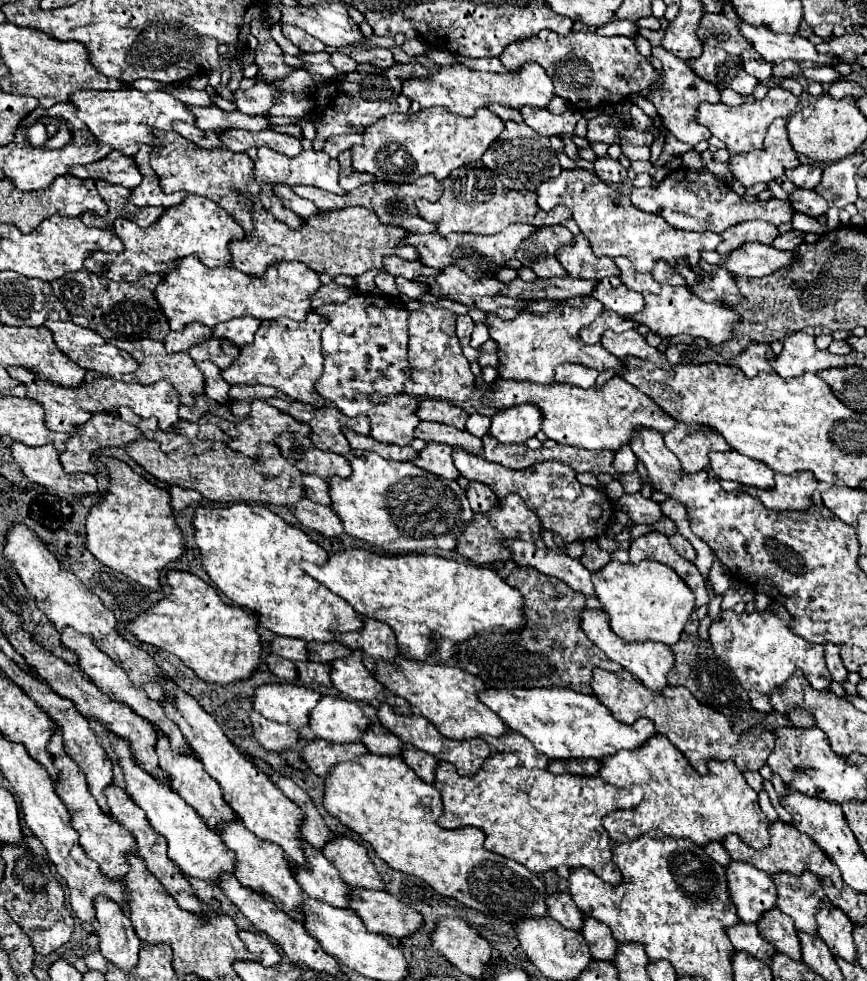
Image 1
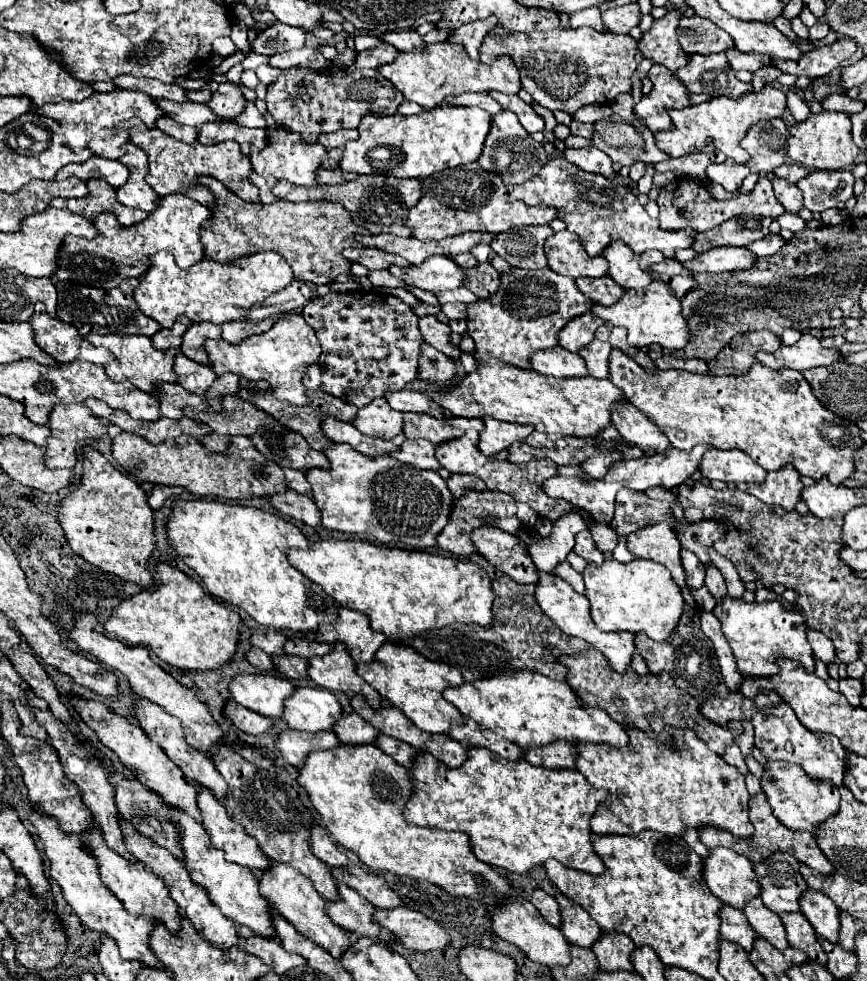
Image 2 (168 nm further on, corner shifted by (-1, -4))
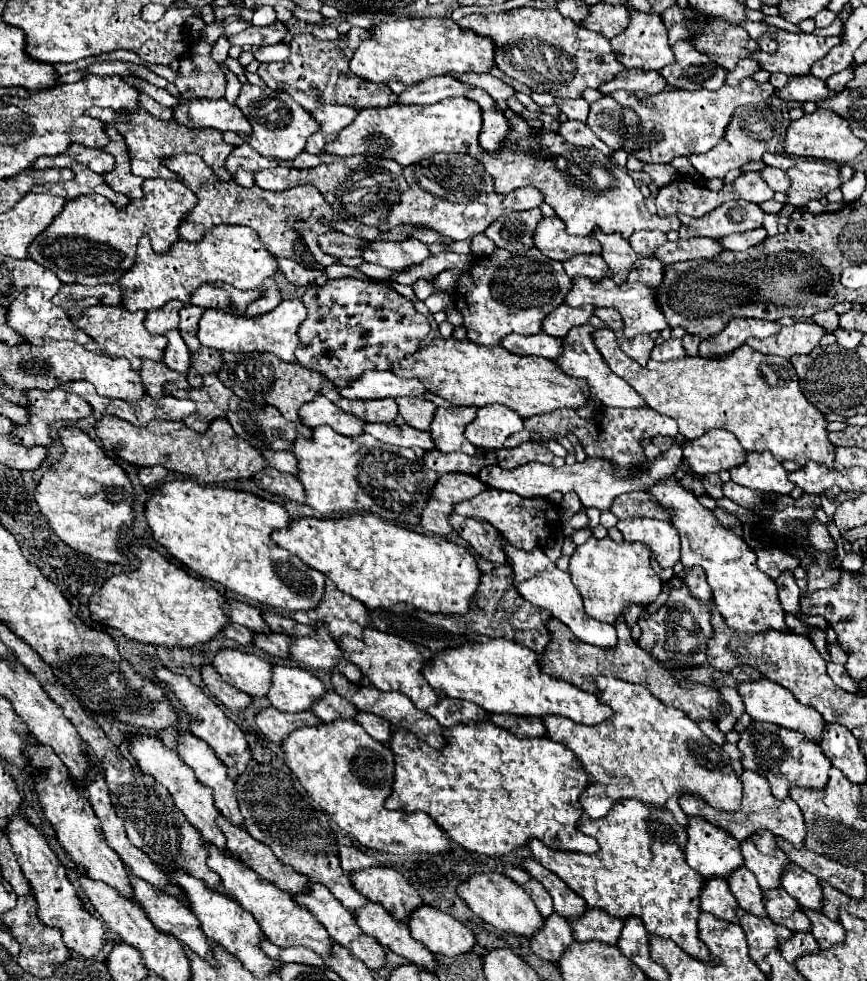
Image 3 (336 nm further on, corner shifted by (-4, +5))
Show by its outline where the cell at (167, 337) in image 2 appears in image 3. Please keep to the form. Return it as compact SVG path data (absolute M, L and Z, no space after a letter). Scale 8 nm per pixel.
M172 301L172 303L166 303L164 307L160 307L160 311L148 311L146 319L144 319L146 329L156 335L166 335L172 329L178 329L178 321L180 321L178 311L182 307L184 307L184 303Z

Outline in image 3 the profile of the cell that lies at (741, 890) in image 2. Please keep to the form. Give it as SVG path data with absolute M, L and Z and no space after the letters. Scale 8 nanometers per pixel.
M690 817L686 833L686 861L702 877L726 877L744 865L740 843L728 835L728 831L708 823L706 819Z

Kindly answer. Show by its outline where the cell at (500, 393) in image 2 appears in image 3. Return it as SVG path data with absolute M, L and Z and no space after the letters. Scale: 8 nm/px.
M454 337L434 339L422 351L416 351L416 355L408 355L408 359L392 365L392 373L422 381L430 393L452 405L484 407L490 403L502 403L520 417L532 417L562 407L578 409L590 397L588 383L584 379L566 375L550 359L512 355L500 345L480 347L470 339L458 341Z

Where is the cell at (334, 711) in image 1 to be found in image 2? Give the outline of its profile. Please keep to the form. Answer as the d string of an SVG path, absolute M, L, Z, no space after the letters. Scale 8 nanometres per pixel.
M309 686L295 690L295 694L285 702L283 714L293 730L309 734L331 730L341 716L343 708L329 690Z

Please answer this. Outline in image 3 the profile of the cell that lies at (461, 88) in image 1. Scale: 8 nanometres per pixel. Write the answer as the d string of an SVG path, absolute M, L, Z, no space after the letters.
M448 17L382 21L368 29L368 33L370 37L356 47L350 59L350 71L366 81L386 83L388 79L398 79L410 85L446 73L486 73L494 63L494 43L490 37L476 35L472 29L460 29Z

